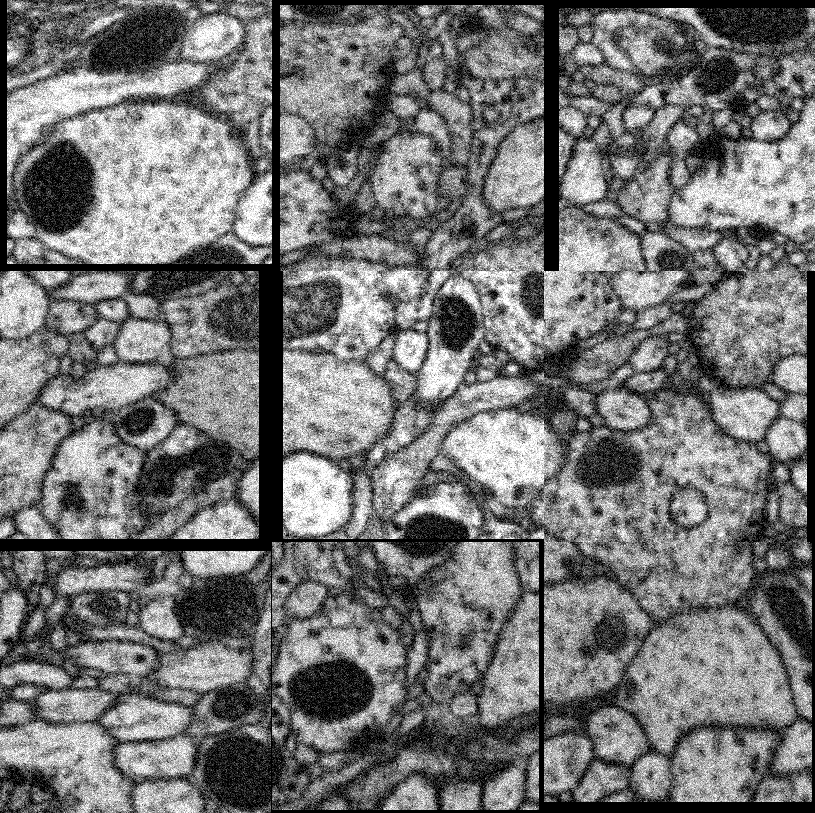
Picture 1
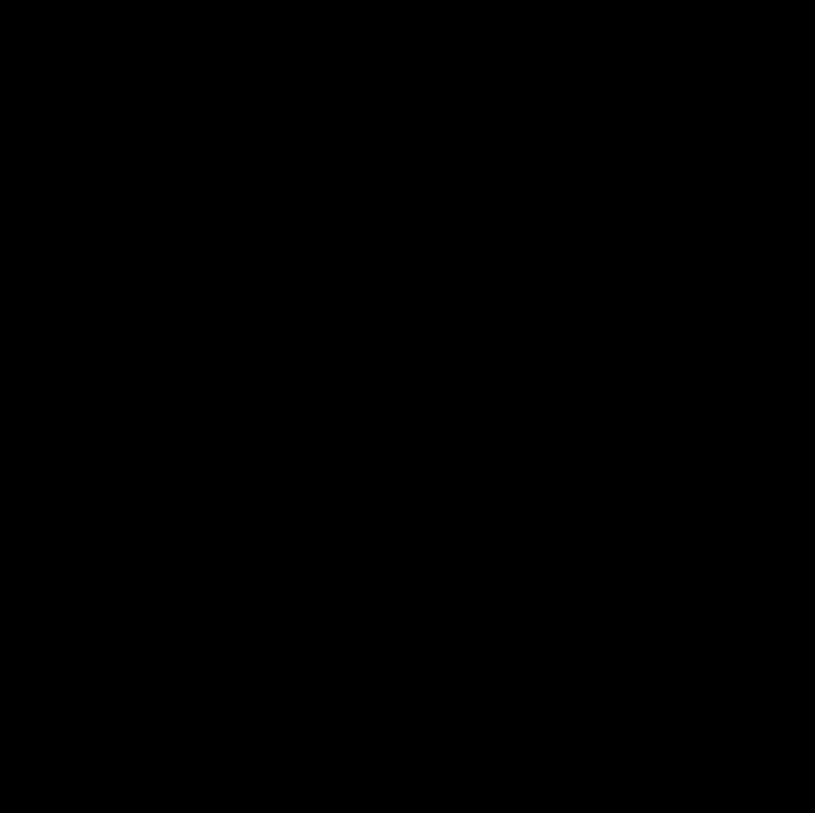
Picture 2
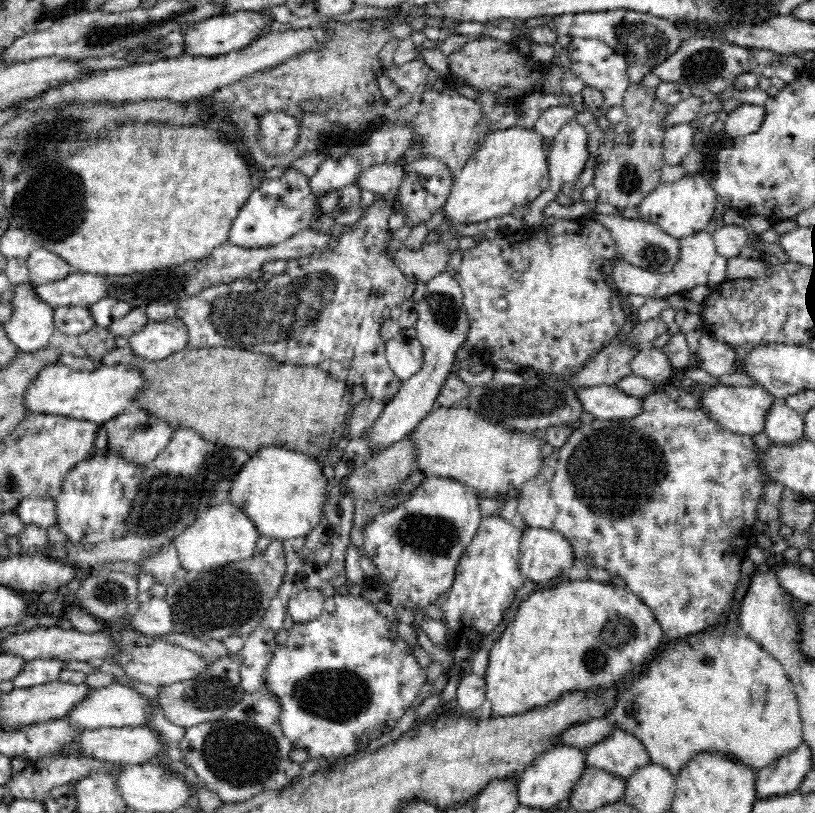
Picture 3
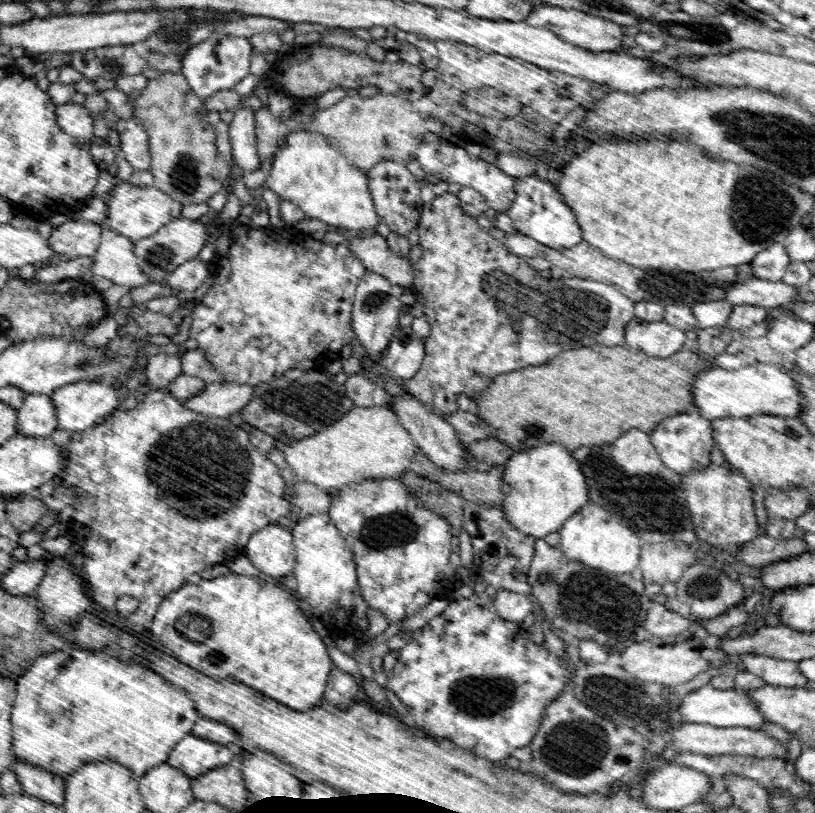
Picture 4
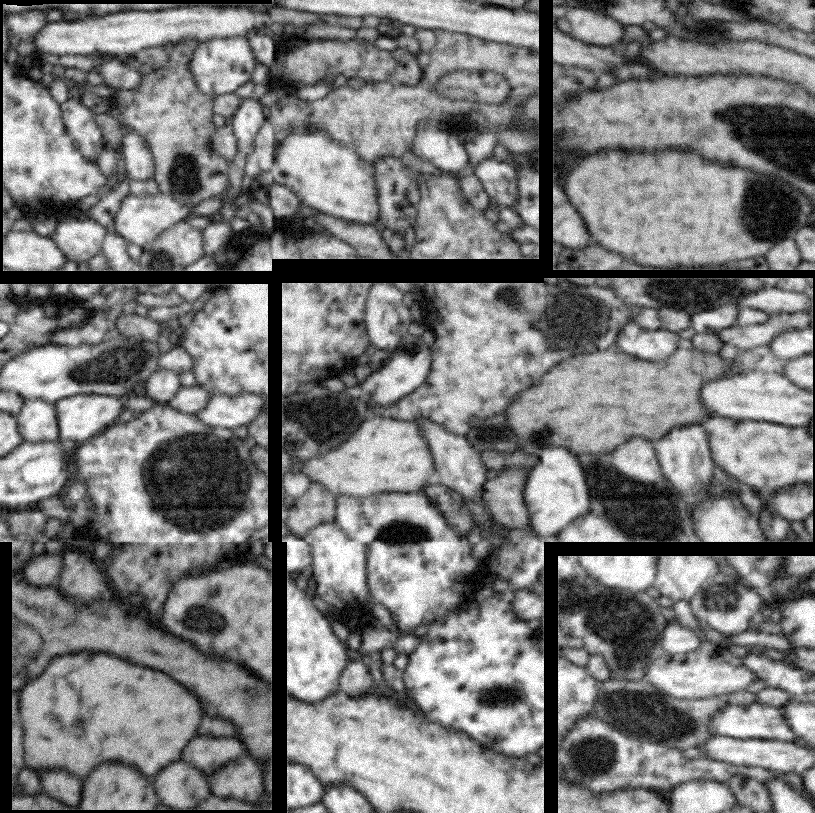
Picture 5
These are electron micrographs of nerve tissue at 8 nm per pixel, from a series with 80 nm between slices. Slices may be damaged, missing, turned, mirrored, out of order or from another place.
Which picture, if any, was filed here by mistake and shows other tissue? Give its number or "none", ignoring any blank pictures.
none

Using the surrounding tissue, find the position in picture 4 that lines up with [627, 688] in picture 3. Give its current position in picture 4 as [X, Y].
[187, 688]

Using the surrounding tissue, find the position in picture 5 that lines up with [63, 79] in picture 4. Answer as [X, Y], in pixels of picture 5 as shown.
[65, 83]

